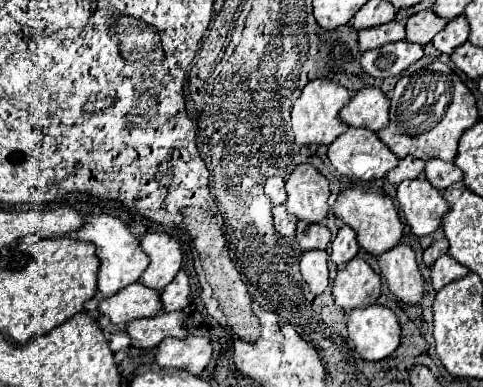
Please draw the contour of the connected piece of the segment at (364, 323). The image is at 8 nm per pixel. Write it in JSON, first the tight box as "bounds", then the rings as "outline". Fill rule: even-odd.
{"bounds":[346,304,400,360],"outline":[[[382,304],[356,308],[346,314],[348,336],[364,360],[382,360],[400,344],[400,324],[394,312]]]}

